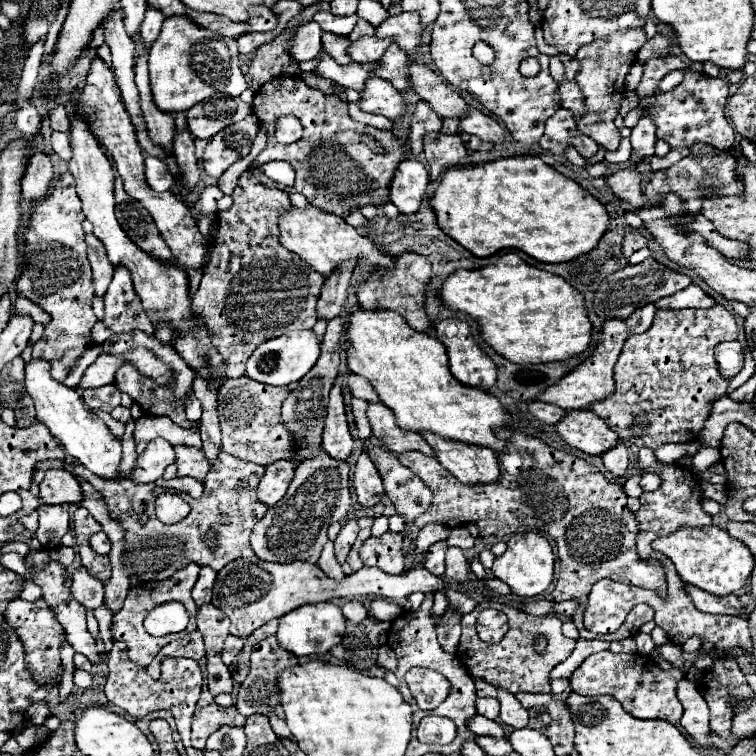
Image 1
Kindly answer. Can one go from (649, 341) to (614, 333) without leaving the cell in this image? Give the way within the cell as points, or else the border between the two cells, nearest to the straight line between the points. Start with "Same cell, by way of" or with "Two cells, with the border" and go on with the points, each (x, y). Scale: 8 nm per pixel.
Two cells, with the border (587, 408), (614, 393), (613, 369), (620, 357), (626, 338), (634, 334), (647, 332), (652, 327), (657, 309)

